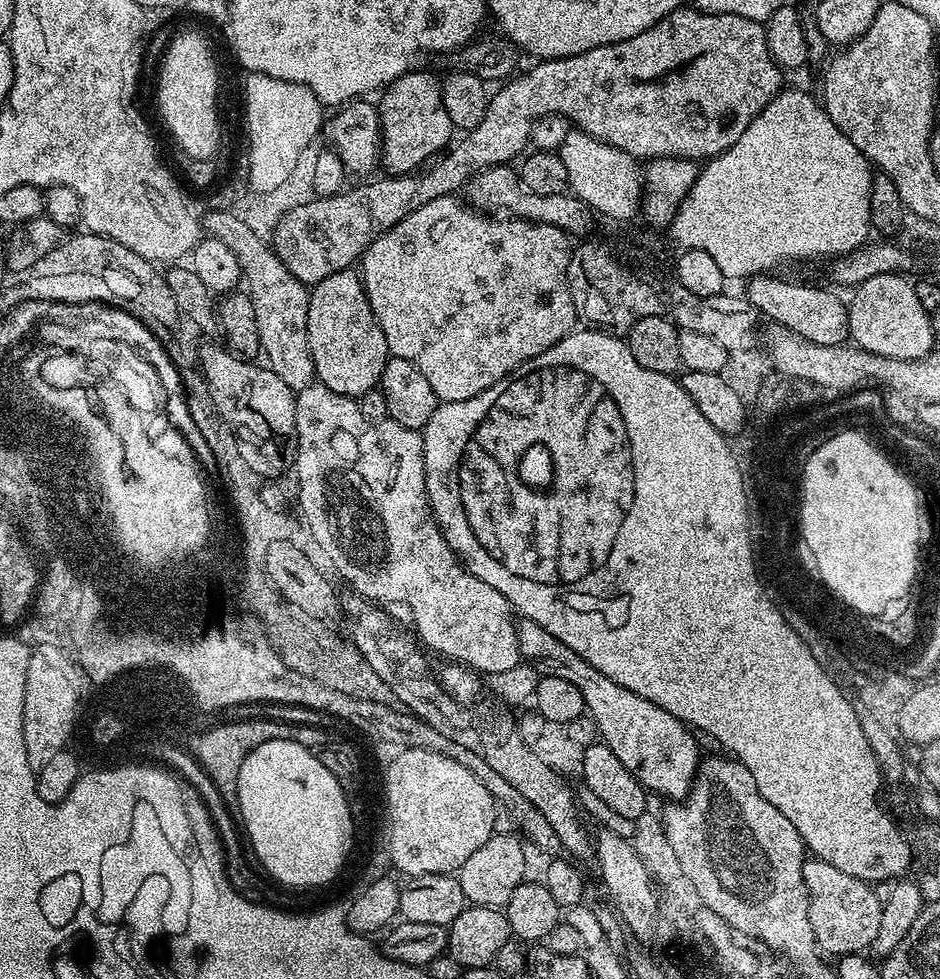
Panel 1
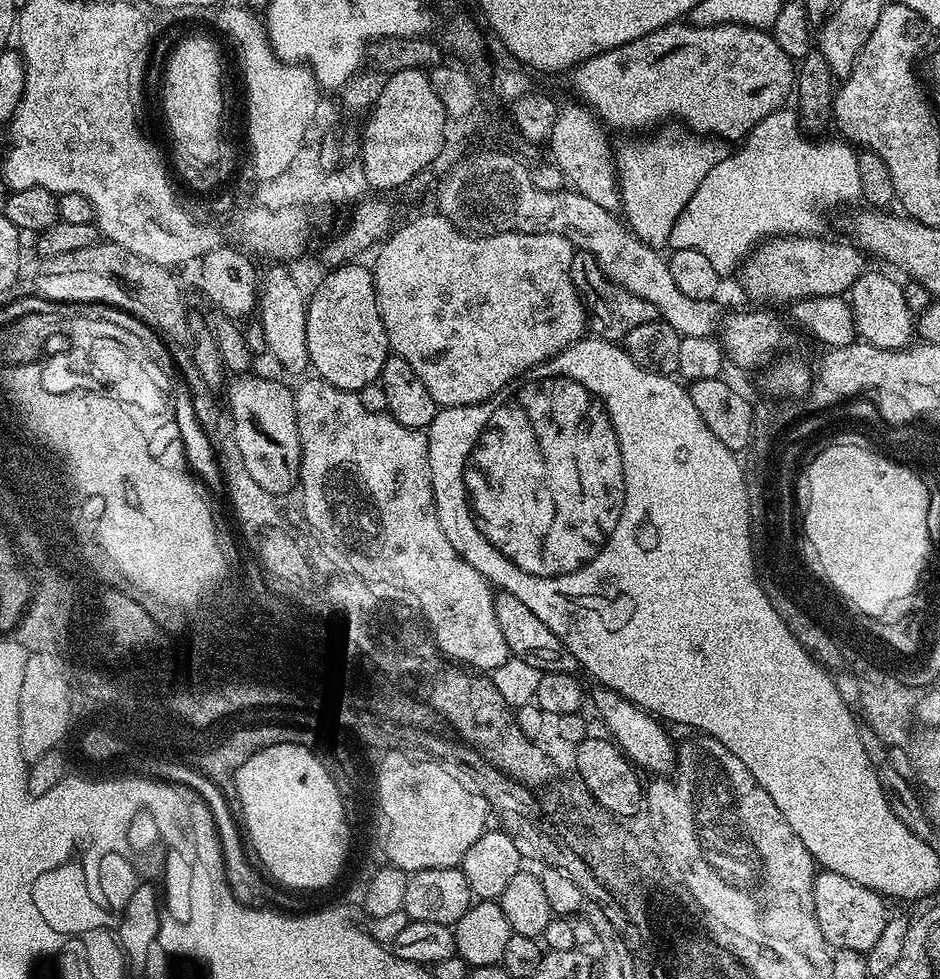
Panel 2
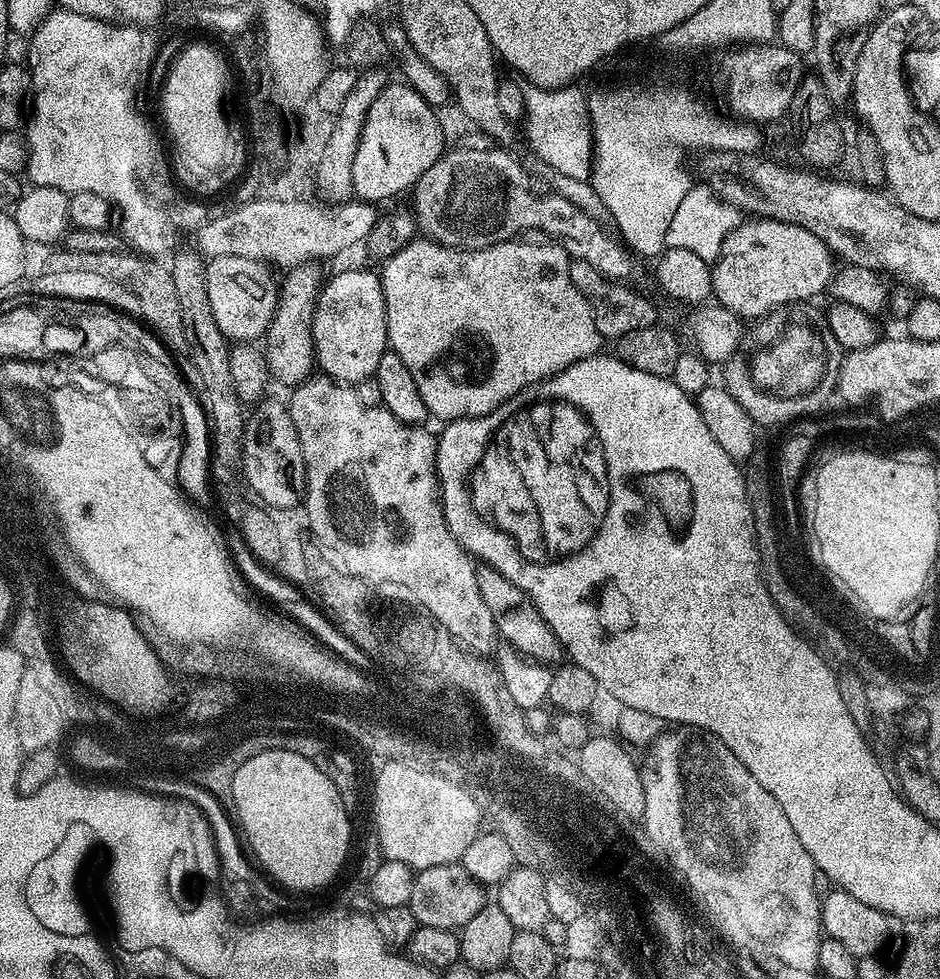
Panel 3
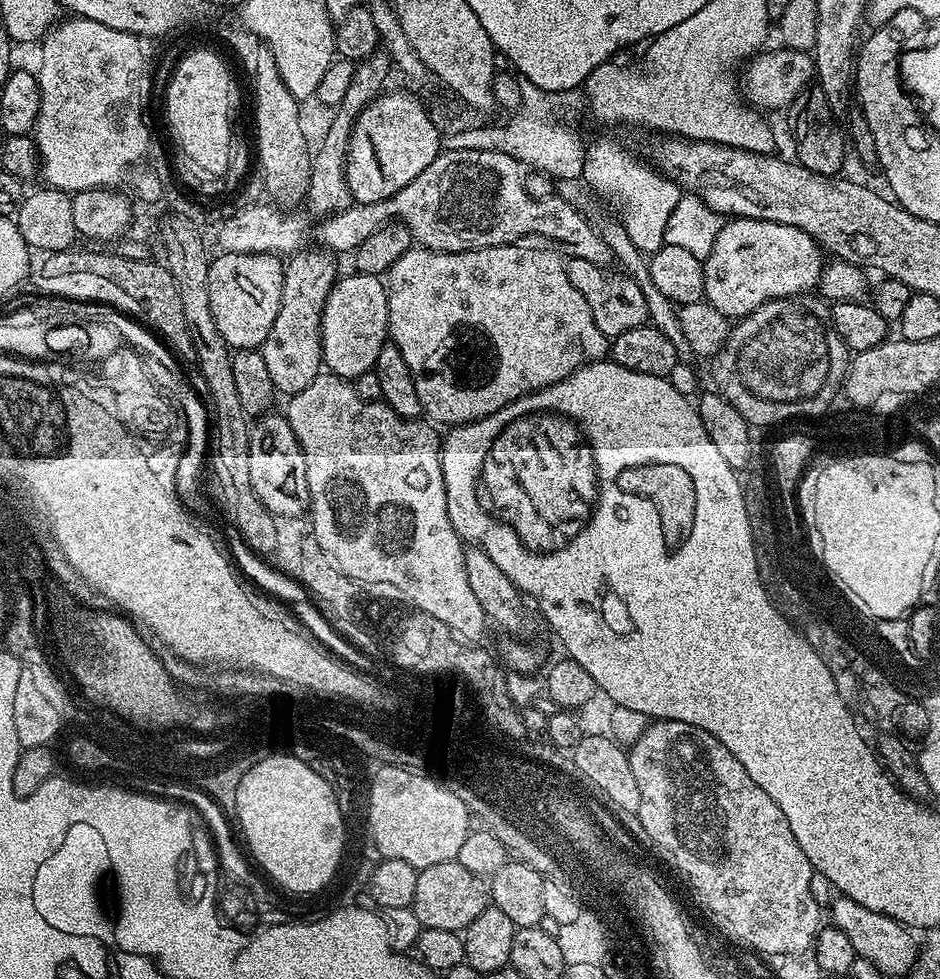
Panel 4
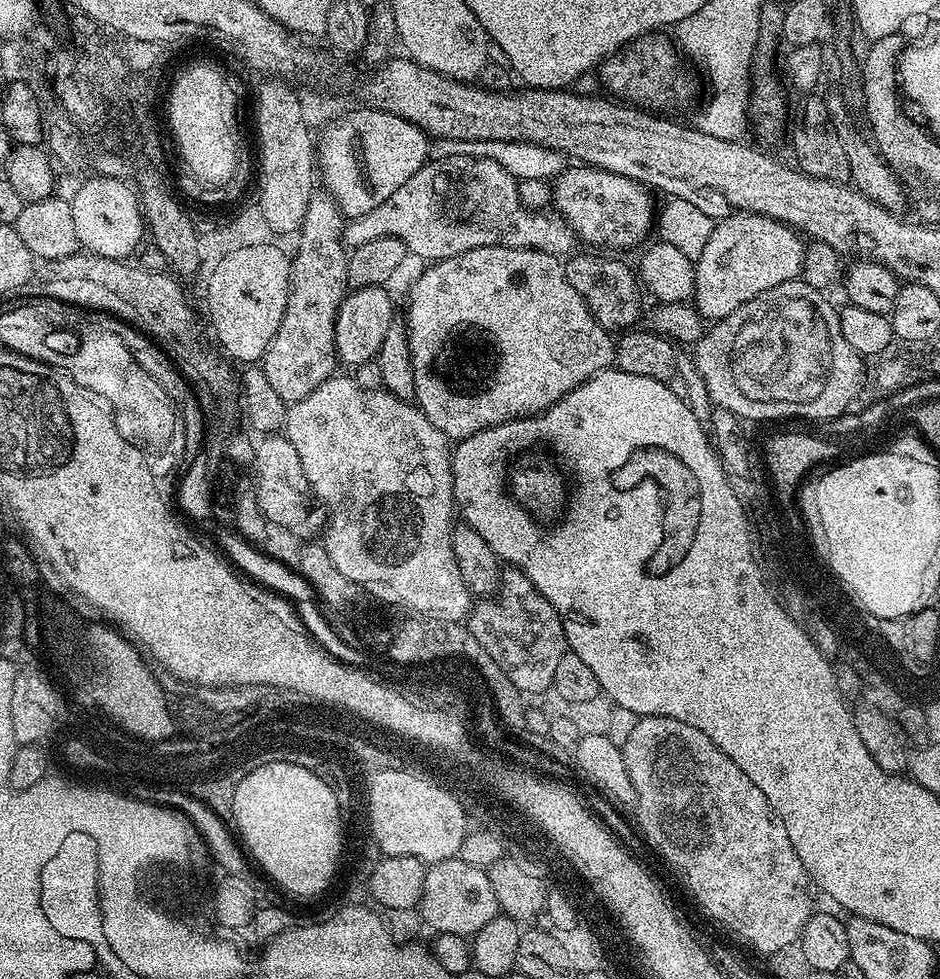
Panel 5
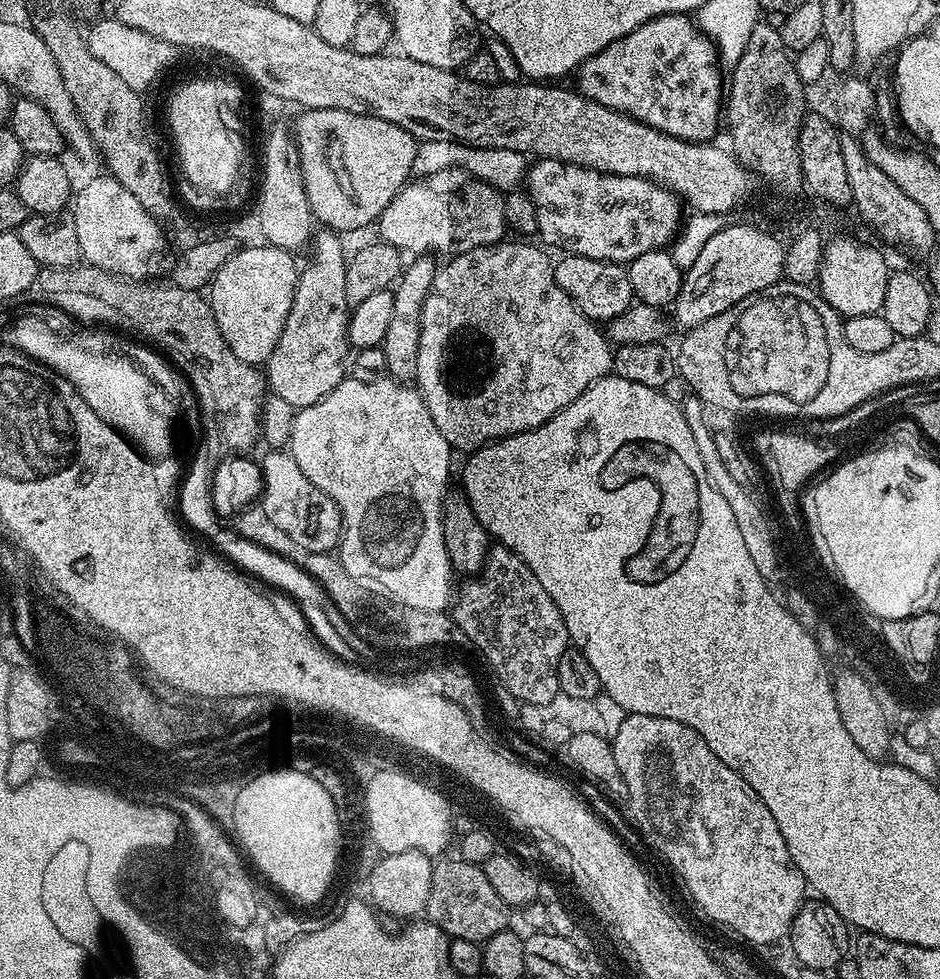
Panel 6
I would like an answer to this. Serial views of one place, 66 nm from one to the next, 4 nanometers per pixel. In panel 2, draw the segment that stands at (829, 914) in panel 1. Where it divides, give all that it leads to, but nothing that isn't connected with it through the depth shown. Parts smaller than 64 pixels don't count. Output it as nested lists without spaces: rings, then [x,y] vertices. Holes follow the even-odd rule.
[[[817,871],[814,910],[822,938],[829,949],[841,947],[867,953],[878,938],[882,937],[882,930],[890,921],[890,916],[884,913],[884,904],[885,901],[877,892],[866,886],[858,886],[858,882],[850,882],[850,878],[842,878],[842,874]]]

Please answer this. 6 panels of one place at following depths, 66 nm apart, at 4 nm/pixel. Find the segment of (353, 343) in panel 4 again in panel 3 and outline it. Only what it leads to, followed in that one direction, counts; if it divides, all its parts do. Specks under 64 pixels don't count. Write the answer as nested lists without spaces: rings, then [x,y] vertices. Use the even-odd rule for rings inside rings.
[[[348,268],[323,281],[313,312],[312,340],[319,371],[336,383],[355,386],[375,377],[382,354],[389,351],[386,302],[375,271]]]

